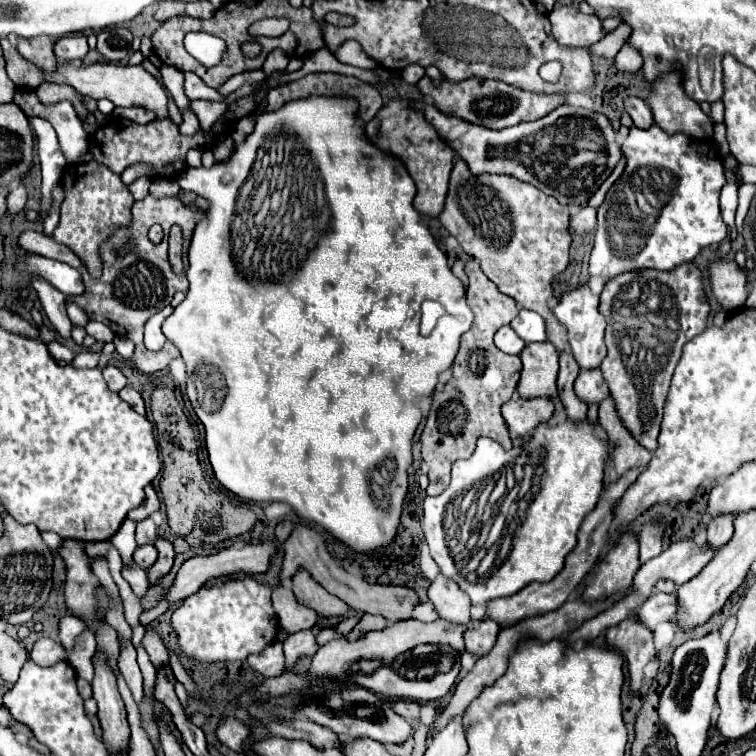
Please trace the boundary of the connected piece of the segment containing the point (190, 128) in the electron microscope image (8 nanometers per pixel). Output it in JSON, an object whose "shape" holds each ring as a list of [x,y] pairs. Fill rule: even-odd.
{"shape":[[[184,111],[183,122],[179,125],[179,131],[184,136],[193,136],[199,132],[199,121],[192,111]]]}

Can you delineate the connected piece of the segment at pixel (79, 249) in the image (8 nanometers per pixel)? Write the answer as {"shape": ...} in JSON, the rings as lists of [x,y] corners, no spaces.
{"shape":[[[93,160],[69,164],[61,176],[61,186],[65,192],[65,200],[61,204],[61,220],[55,228],[53,238],[69,246],[83,260],[89,274],[93,278],[99,278],[103,270],[101,244],[107,242],[117,228],[129,228],[131,206],[135,202],[133,194],[129,186],[123,184],[119,174]]]}

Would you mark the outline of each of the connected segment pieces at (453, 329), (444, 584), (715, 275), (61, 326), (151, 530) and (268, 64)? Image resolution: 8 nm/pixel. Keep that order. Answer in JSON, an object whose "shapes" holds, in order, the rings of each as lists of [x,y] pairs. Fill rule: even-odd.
{"shapes":[[[[311,96],[311,98],[301,98],[301,100],[293,100],[289,104],[285,104],[283,108],[275,110],[275,112],[261,112],[257,116],[255,128],[253,132],[245,138],[243,144],[235,144],[235,154],[221,164],[213,164],[211,168],[189,168],[181,174],[181,178],[177,180],[179,186],[184,191],[194,192],[197,196],[205,196],[209,200],[209,210],[205,214],[205,218],[197,224],[193,238],[191,238],[191,246],[189,246],[189,268],[187,268],[187,278],[189,278],[189,292],[185,296],[185,300],[173,310],[173,314],[163,322],[161,330],[165,334],[165,338],[169,342],[173,342],[179,352],[181,358],[187,364],[187,396],[193,404],[195,414],[199,416],[199,420],[205,426],[205,444],[207,444],[207,452],[209,452],[209,462],[213,466],[215,478],[219,480],[221,486],[225,486],[229,492],[237,494],[243,500],[253,500],[253,502],[285,502],[289,504],[297,516],[305,522],[313,522],[319,524],[321,528],[325,528],[335,540],[343,542],[345,546],[349,546],[353,552],[379,552],[381,548],[387,548],[389,544],[395,542],[397,538],[397,530],[399,530],[399,522],[401,522],[401,512],[403,512],[403,502],[407,496],[407,486],[409,486],[409,478],[407,478],[407,468],[413,464],[413,454],[411,454],[411,440],[413,434],[421,422],[421,400],[431,396],[435,386],[437,386],[437,378],[441,372],[445,372],[457,352],[459,346],[459,338],[471,328],[474,315],[471,312],[466,301],[466,291],[461,284],[461,280],[451,272],[449,264],[447,264],[447,256],[439,250],[439,246],[435,244],[431,232],[421,224],[421,214],[413,208],[413,196],[415,196],[415,184],[411,180],[411,176],[407,174],[405,166],[391,154],[381,152],[379,148],[375,148],[367,136],[365,130],[355,122],[355,112],[357,112],[357,102],[351,98],[327,98],[327,96]],[[423,300],[433,300],[439,302],[445,308],[445,314],[437,318],[435,328],[429,332],[429,336],[421,336],[419,334],[419,320],[421,320],[421,302]]],[[[439,574],[435,582],[429,586],[427,596],[433,602],[439,618],[461,626],[471,622],[471,614],[469,614],[471,600],[467,600],[467,594],[443,574]]],[[[729,260],[711,262],[711,286],[715,298],[725,310],[735,310],[745,304],[747,278],[743,270]]],[[[31,278],[33,280],[33,288],[37,290],[37,296],[43,304],[43,310],[51,322],[51,326],[55,328],[55,332],[61,338],[71,338],[71,320],[65,312],[65,296],[63,292],[59,292],[57,288],[53,288],[49,282],[41,280],[41,278]]],[[[145,518],[141,522],[137,522],[137,530],[135,530],[135,540],[139,546],[143,544],[151,544],[157,538],[157,526],[151,518]]],[[[273,50],[273,52],[269,52],[269,56],[267,56],[267,60],[265,60],[265,64],[263,64],[263,74],[265,74],[265,79],[271,78],[271,74],[275,72],[275,70],[285,70],[287,68],[287,62],[289,62],[289,58],[285,56],[285,52],[283,50]]]]}

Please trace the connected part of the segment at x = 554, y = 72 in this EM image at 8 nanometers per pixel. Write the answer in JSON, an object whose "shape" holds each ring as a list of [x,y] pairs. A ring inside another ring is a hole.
{"shape":[[[547,62],[543,64],[543,68],[539,68],[539,74],[547,80],[547,82],[555,82],[559,80],[559,72],[561,72],[561,64],[559,62]]]}

